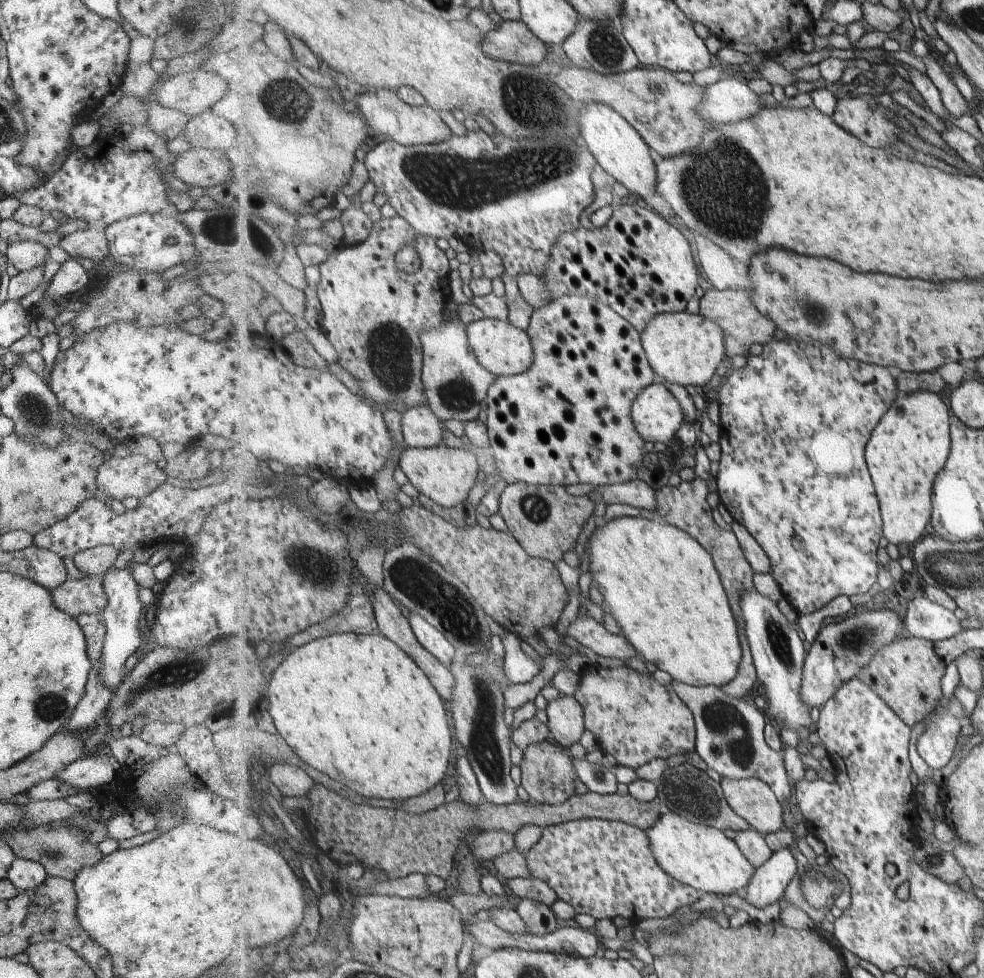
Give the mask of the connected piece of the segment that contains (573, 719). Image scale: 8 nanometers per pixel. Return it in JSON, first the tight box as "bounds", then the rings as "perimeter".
{"bounds":[547,696,585,749],"perimeter":[[[564,696],[547,702],[547,728],[551,739],[567,749],[585,734],[584,708],[574,696]]]}

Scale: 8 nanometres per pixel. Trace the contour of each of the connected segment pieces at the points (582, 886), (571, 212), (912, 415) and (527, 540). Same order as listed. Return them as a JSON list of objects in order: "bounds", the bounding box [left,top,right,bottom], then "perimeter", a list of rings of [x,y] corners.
[{"bounds":[527,820,701,924],"perimeter":[[[576,820],[546,826],[539,842],[528,850],[527,858],[533,877],[552,886],[559,898],[571,903],[577,913],[589,914],[597,920],[613,920],[615,916],[622,916],[634,924],[646,918],[665,918],[682,906],[697,902],[701,895],[696,888],[681,884],[659,866],[647,833],[615,834],[615,828],[611,828],[611,824],[589,824],[589,820]]]},{"bounds":[363,129,598,280],"perimeter":[[[479,129],[475,133],[467,133],[465,136],[454,134],[448,141],[438,145],[404,145],[396,140],[388,139],[371,149],[363,162],[368,170],[369,180],[374,183],[377,192],[383,193],[396,214],[406,218],[418,230],[418,233],[445,239],[455,236],[463,241],[469,250],[494,250],[503,260],[505,272],[509,276],[515,277],[516,280],[521,272],[532,272],[534,275],[543,276],[552,257],[552,248],[560,234],[579,228],[583,210],[595,202],[595,186],[591,182],[591,170],[598,160],[583,141],[580,143],[579,140],[575,141],[560,136],[550,139],[512,139],[499,132],[494,136],[489,136]]]},{"bounds":[865,390,952,544],"perimeter":[[[920,390],[911,394],[902,393],[899,398],[896,398],[880,420],[880,424],[872,432],[865,449],[865,460],[879,498],[883,537],[888,543],[915,544],[930,532],[933,514],[932,496],[936,478],[944,469],[952,452],[951,426],[951,410],[941,400],[941,396],[933,391]]]},{"bounds":[499,481,597,564],"perimeter":[[[519,481],[508,483],[499,496],[499,510],[508,524],[509,532],[530,555],[550,560],[555,564],[559,560],[563,560],[565,552],[575,548],[582,523],[590,516],[594,517],[593,508],[597,506],[597,502],[593,501],[592,498],[571,496],[564,487],[563,485],[532,485]]]}]

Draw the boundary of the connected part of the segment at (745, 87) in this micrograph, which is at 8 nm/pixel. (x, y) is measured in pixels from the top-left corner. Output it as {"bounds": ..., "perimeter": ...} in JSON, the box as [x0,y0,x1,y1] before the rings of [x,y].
{"bounds":[700,76,765,125],"perimeter":[[[734,76],[707,86],[700,113],[704,122],[718,125],[750,119],[765,108],[761,95],[749,88],[747,77]]]}

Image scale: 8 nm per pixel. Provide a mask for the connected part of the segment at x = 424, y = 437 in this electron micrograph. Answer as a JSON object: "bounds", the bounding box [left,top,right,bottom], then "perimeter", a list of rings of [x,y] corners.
{"bounds":[402,405,446,447],"perimeter":[[[428,405],[404,408],[402,431],[409,447],[436,447],[443,445],[446,423]]]}

